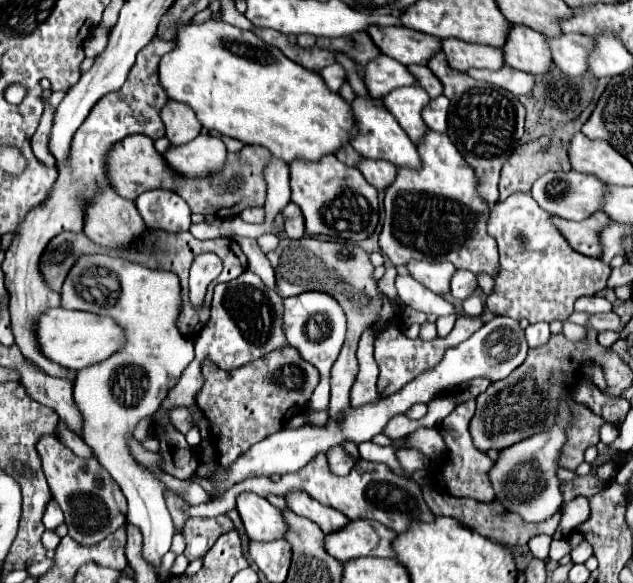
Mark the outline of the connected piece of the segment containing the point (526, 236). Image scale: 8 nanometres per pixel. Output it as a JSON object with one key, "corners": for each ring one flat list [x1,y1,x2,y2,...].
{"corners":[[512,194,510,198,496,202,490,208,488,216,488,234,498,242,500,250,500,270,494,276,494,290,486,300,486,306,504,316,512,316,516,320,526,318,530,324,534,322,552,322,552,320,566,320,574,310,574,302,580,296,592,296,602,292,608,286,608,278,612,268,604,264,600,258,584,256,564,242,562,234,552,226,552,216,538,206,530,194]]}

